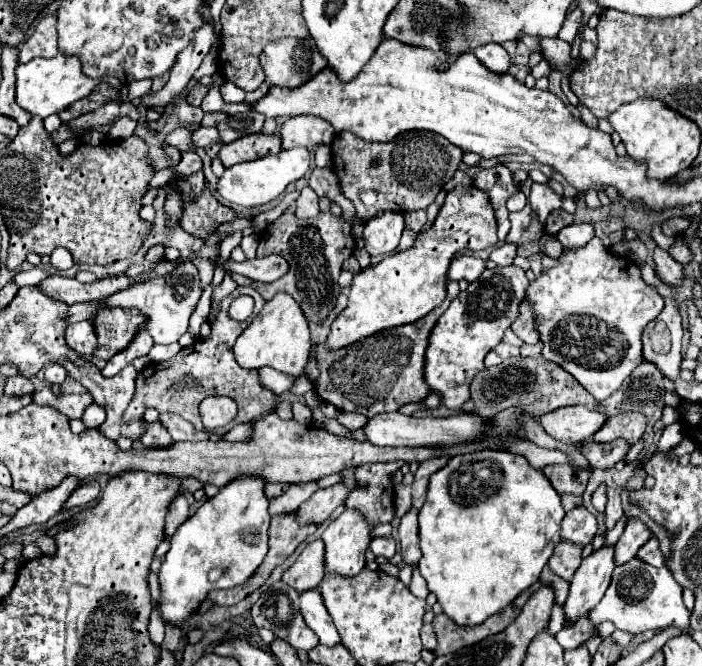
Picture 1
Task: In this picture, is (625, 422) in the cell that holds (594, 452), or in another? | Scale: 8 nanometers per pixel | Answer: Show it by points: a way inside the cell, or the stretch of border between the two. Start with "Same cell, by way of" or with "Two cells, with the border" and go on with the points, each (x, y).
Two cells, with the border (592, 438), (596, 443), (609, 443), (619, 439), (626, 440), (631, 446)

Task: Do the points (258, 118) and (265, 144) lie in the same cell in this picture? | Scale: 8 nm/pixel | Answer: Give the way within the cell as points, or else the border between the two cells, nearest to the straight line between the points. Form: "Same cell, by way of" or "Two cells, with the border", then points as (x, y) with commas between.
Two cells, with the border (223, 144), (232, 143), (232, 141), (237, 141), (238, 139), (240, 139), (240, 137), (245, 137), (251, 134), (258, 134), (262, 132)

